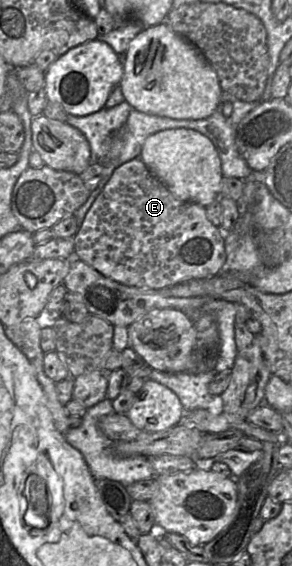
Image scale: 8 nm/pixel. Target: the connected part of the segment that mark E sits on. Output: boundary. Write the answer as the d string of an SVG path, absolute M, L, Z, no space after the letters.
M137 157L117 167L95 199L74 236L74 258L123 285L159 290L219 274L226 260L224 234L207 218L205 207L177 199Z

